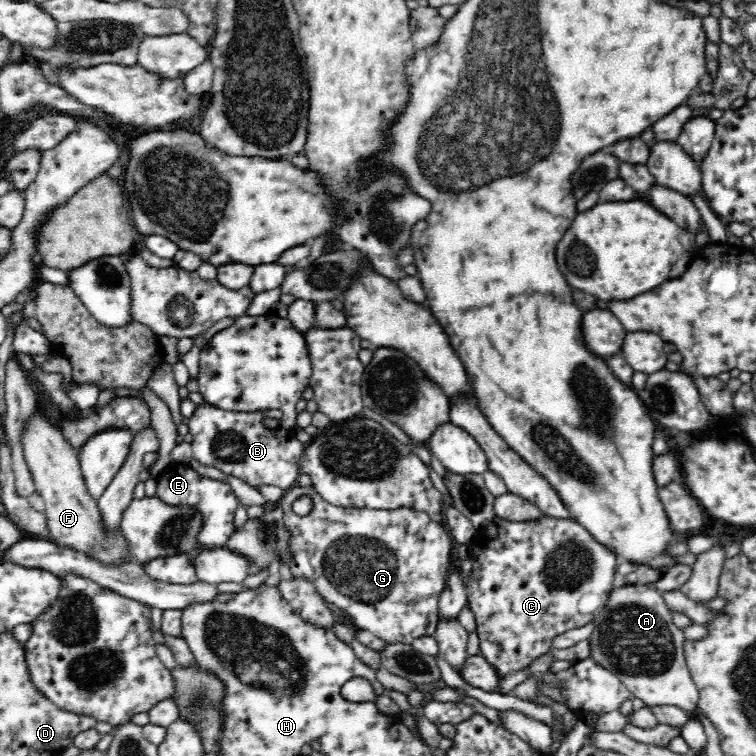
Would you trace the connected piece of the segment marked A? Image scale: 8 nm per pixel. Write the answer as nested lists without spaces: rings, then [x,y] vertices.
[[[626,585],[616,588],[609,600],[600,610],[594,620],[594,631],[588,638],[591,646],[590,657],[598,664],[604,665],[610,673],[615,674],[632,694],[632,699],[638,698],[650,706],[677,706],[688,712],[695,719],[698,712],[697,702],[699,691],[691,677],[683,651],[683,631],[672,621],[672,613],[665,603],[662,593],[648,585]]]

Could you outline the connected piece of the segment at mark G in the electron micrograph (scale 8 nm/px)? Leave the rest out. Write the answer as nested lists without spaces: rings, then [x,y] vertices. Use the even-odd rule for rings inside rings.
[[[295,485],[285,491],[280,503],[283,523],[290,537],[290,572],[296,578],[310,582],[330,606],[340,608],[352,628],[368,630],[390,644],[410,644],[421,636],[435,636],[439,622],[439,598],[446,590],[446,580],[452,566],[452,537],[448,535],[445,523],[438,523],[430,515],[413,508],[374,510],[336,506],[326,502],[312,485]],[[302,496],[309,496],[313,502],[312,510],[305,516],[299,516],[292,509],[294,500]]]

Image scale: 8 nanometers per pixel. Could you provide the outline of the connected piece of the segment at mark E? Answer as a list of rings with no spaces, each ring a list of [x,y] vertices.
[[[169,463],[160,471],[157,478],[157,496],[168,506],[191,506],[201,512],[201,527],[197,536],[199,545],[196,553],[220,548],[234,534],[234,512],[239,504],[235,492],[226,480],[214,480],[204,476],[191,466]]]

